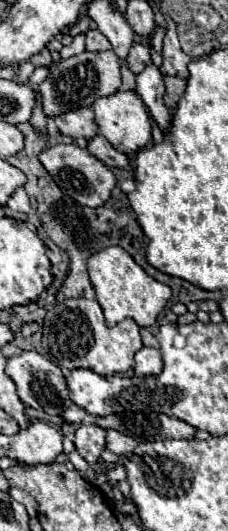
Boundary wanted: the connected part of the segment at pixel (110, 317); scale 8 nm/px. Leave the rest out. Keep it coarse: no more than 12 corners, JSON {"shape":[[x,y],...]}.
{"shape":[[121,247],[91,255],[105,323],[157,323],[171,289]]}

